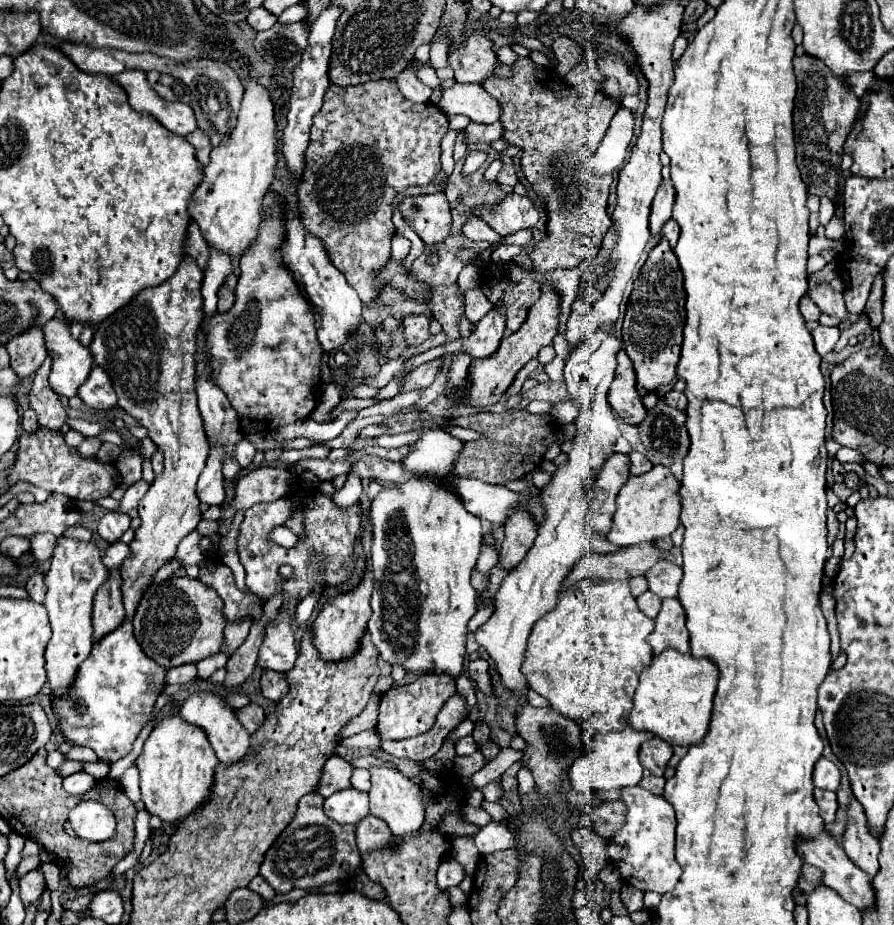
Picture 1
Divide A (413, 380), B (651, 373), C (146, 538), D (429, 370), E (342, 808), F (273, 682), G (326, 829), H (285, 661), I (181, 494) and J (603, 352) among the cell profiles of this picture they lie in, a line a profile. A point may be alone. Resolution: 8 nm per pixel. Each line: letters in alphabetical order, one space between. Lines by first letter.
A D
B
C I
E
F
G
H
J

